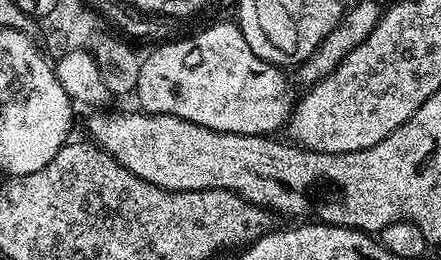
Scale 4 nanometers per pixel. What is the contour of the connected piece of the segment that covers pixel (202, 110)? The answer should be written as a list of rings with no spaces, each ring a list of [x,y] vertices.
[[[230,22],[230,24],[214,24],[211,26],[211,28],[206,28],[203,30],[203,32],[198,32],[195,34],[195,36],[188,37],[187,40],[174,40],[174,41],[173,40],[174,39],[171,39],[169,42],[159,43],[157,46],[154,46],[154,47],[159,46],[159,48],[154,48],[151,50],[150,53],[147,54],[147,56],[143,55],[141,57],[142,65],[140,66],[140,70],[138,71],[138,81],[136,82],[136,86],[134,87],[134,92],[136,93],[136,97],[138,96],[137,107],[141,109],[141,111],[152,112],[156,116],[175,116],[176,118],[184,118],[188,122],[192,122],[196,126],[204,126],[208,130],[216,130],[217,132],[239,132],[240,134],[244,134],[245,136],[260,136],[263,134],[274,134],[277,133],[274,131],[276,131],[278,127],[280,127],[281,129],[283,125],[287,123],[287,121],[291,116],[292,111],[294,111],[296,96],[293,96],[293,94],[290,93],[290,84],[288,81],[286,81],[285,74],[282,73],[285,71],[283,71],[281,67],[268,63],[266,60],[261,60],[256,54],[252,54],[252,46],[248,46],[248,42],[244,42],[244,34],[241,32],[241,30],[239,30],[237,23]]]

